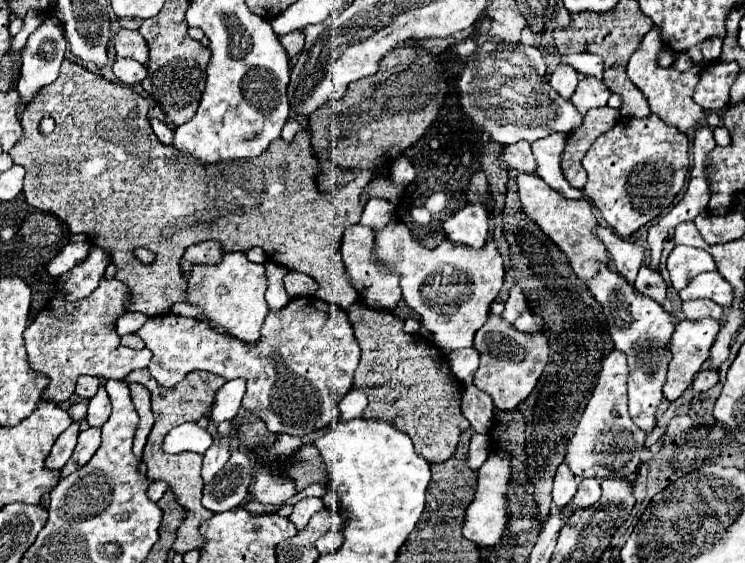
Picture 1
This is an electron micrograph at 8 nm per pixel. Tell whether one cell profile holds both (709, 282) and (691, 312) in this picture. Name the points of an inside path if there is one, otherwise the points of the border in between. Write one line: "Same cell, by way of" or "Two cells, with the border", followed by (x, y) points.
Two cells, with the border (682, 301), (701, 298), (711, 299), (712, 301), (718, 303), (718, 305), (721, 305), (723, 308), (726, 309)

